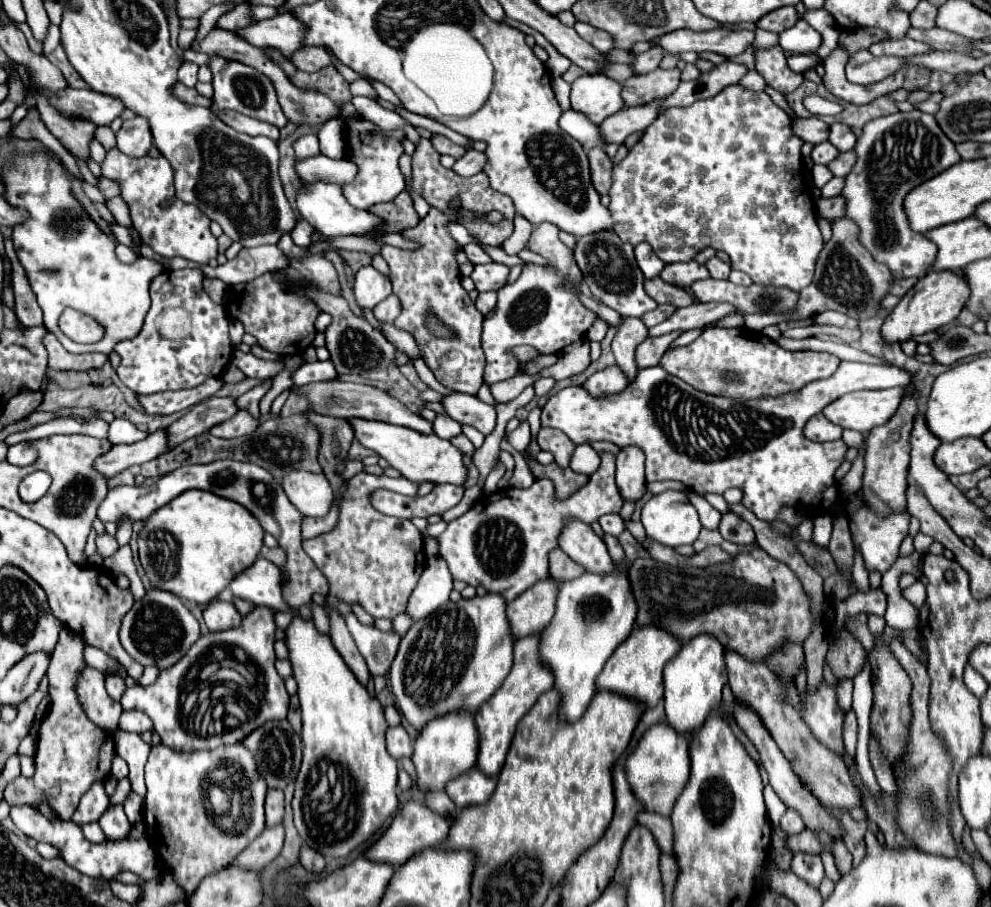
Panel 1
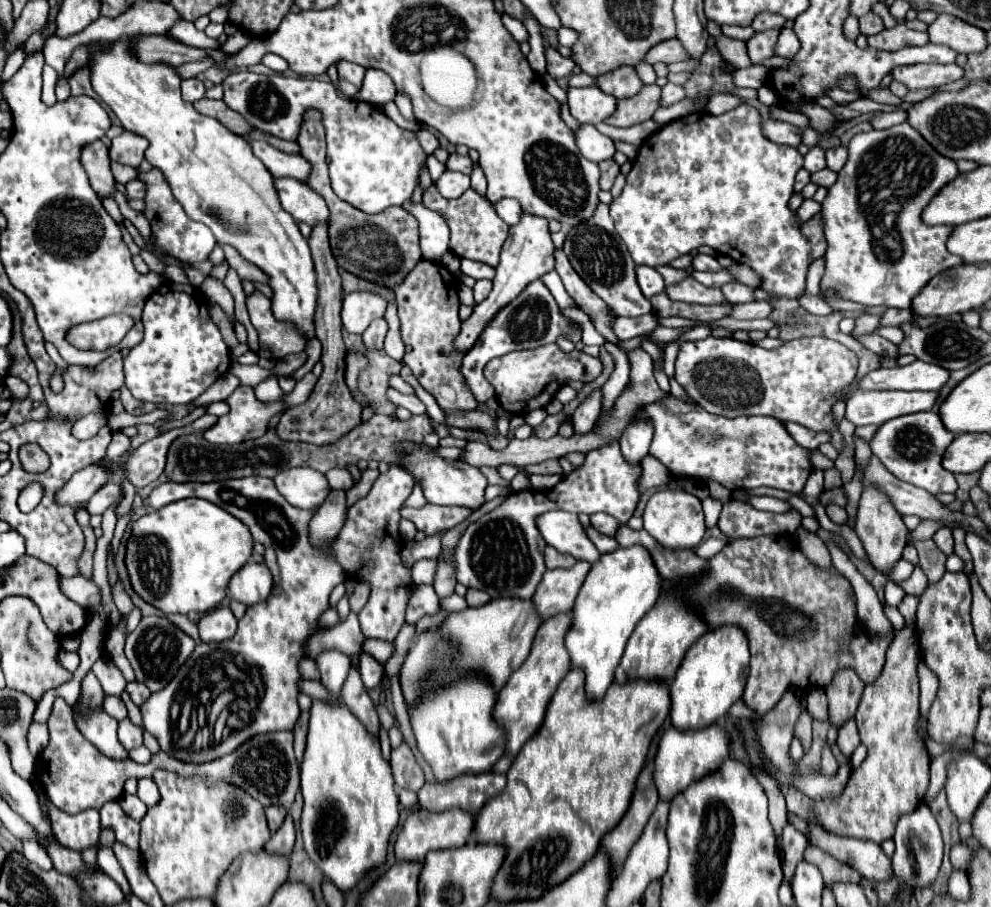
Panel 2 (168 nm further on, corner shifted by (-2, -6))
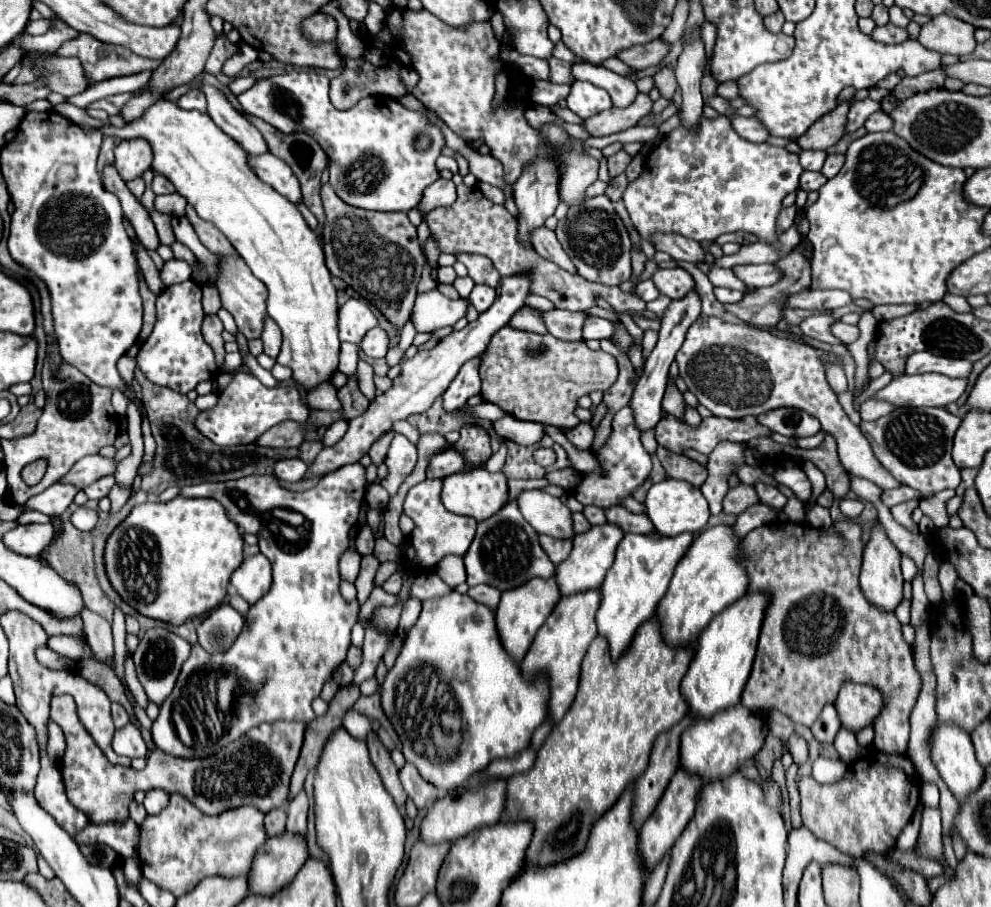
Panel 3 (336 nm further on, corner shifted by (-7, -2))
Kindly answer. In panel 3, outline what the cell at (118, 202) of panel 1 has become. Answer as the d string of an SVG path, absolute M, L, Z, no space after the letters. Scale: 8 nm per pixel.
M220 256L222 271L219 278L214 282L221 299L221 307L227 309L239 331L247 337L247 339L257 339L261 337L261 331L263 331L263 323L267 319L267 307L265 307L265 301L267 301L267 289L265 285L249 271L246 263L241 257L234 256Z

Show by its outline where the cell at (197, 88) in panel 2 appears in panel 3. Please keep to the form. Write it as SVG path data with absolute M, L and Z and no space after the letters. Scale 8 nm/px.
M191 89L191 91L187 91L183 97L179 97L179 99L177 99L177 105L179 105L181 109L197 109L197 111L201 111L201 113L207 109L205 95L203 95L201 91L197 91L197 89Z

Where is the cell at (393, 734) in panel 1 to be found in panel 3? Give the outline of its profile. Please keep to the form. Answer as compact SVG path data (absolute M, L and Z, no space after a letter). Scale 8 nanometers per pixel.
M407 763L407 765L401 769L399 777L401 777L403 789L405 789L407 795L413 799L413 803L417 805L417 809L425 809L425 807L429 807L431 801L437 799L439 789L433 787L431 783L427 783L427 781L423 781L421 775L419 775L419 771L417 771L413 765Z

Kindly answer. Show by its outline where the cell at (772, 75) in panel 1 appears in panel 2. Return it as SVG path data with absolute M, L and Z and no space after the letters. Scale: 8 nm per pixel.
M778 29L772 31L764 31L764 33L756 33L746 45L748 45L748 57L752 61L752 65L762 65L766 59L770 59L774 55L774 47L776 47L776 39L778 39Z

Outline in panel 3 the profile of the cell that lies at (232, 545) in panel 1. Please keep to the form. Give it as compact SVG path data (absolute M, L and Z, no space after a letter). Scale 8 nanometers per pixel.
M177 497L169 503L135 505L105 543L105 571L111 587L139 615L171 625L221 605L231 573L241 561L241 531L215 499Z

